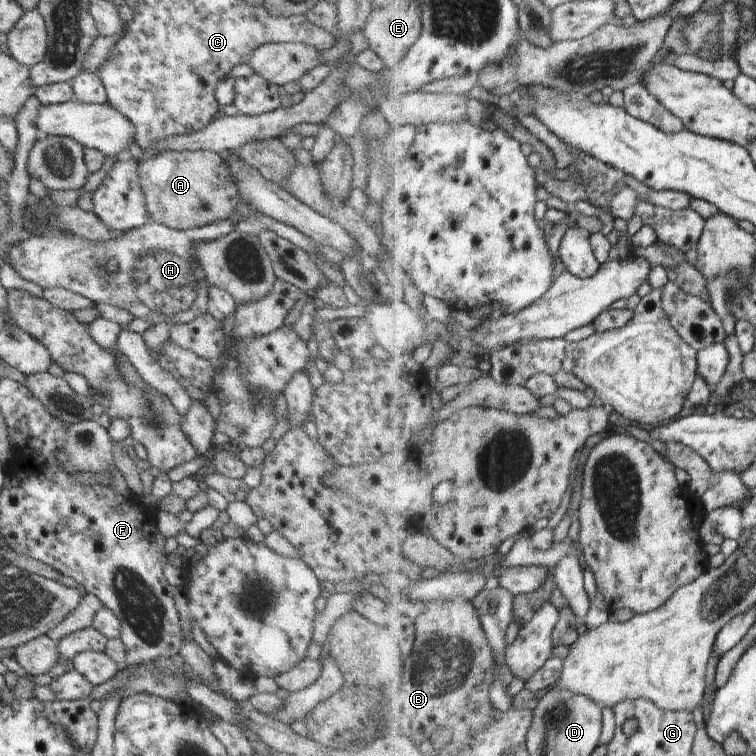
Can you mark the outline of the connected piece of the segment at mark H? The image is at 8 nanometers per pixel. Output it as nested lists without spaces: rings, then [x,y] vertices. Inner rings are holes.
[[[224,219],[212,224],[179,231],[167,226],[155,223],[154,221],[140,228],[125,232],[120,238],[111,241],[89,241],[88,239],[70,235],[66,237],[36,237],[27,236],[23,238],[16,246],[8,251],[14,270],[18,276],[38,284],[40,288],[53,289],[60,286],[70,292],[89,298],[92,302],[111,304],[119,308],[124,308],[134,316],[142,318],[144,322],[154,324],[182,324],[190,322],[207,312],[209,299],[209,282],[205,276],[204,269],[193,257],[193,246],[200,241],[213,241],[232,231],[237,230],[236,223],[230,219]],[[116,260],[118,270],[108,273],[102,270],[102,262]]]

